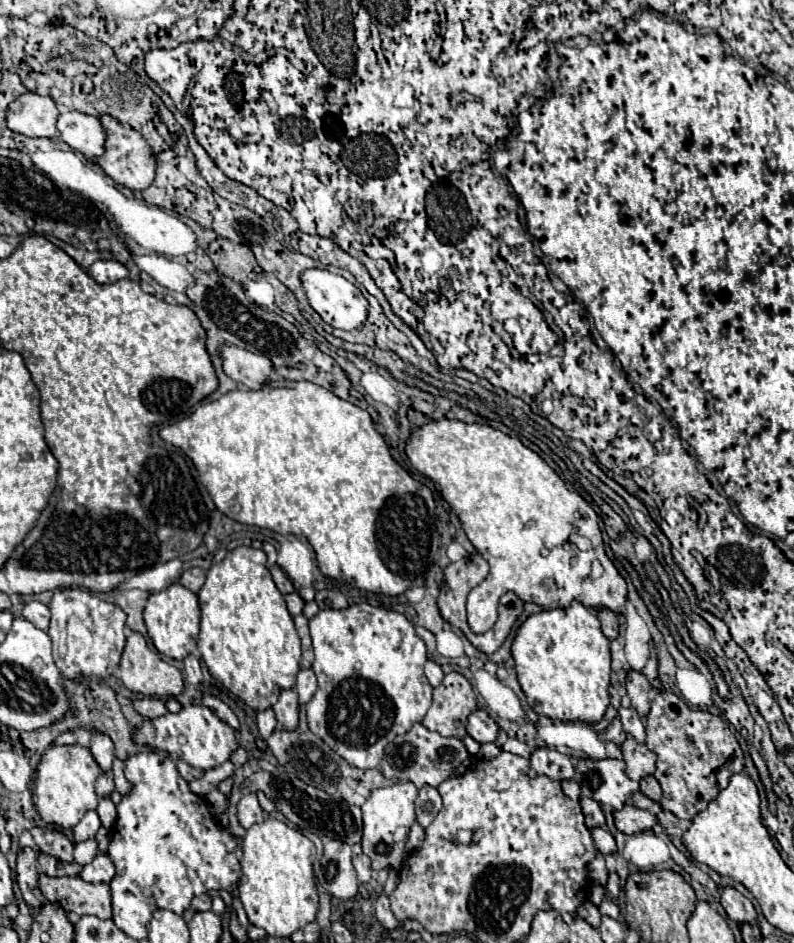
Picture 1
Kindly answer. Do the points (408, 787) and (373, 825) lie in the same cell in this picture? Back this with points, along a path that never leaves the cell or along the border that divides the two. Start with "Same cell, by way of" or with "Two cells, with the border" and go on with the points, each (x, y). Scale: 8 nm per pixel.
Same cell, by way of (399, 793), (372, 824)

